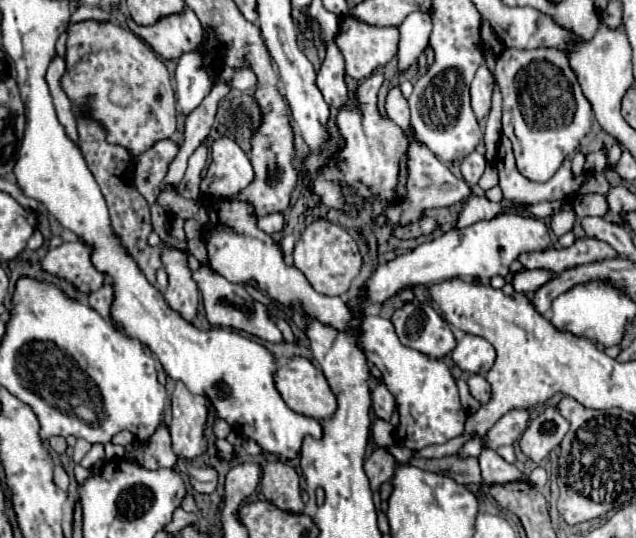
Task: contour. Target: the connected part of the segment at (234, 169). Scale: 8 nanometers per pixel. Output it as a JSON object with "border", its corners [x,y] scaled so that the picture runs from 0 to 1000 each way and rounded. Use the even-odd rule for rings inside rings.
{"border":[[[344,255],[332,284],[332,310],[316,336],[316,359],[322,366],[369,366],[401,333],[395,296],[366,258]]]}

